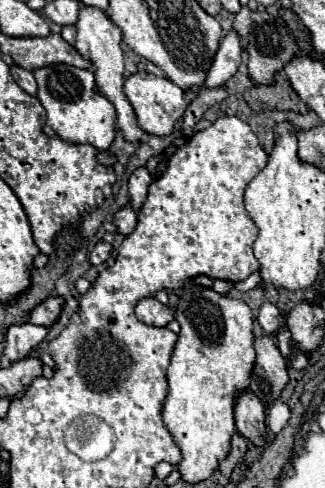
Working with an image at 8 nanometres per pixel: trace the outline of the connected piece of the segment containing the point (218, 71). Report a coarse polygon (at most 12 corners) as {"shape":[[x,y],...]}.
{"shape":[[230,30],[220,42],[200,90],[222,86],[238,70],[242,38]]}

